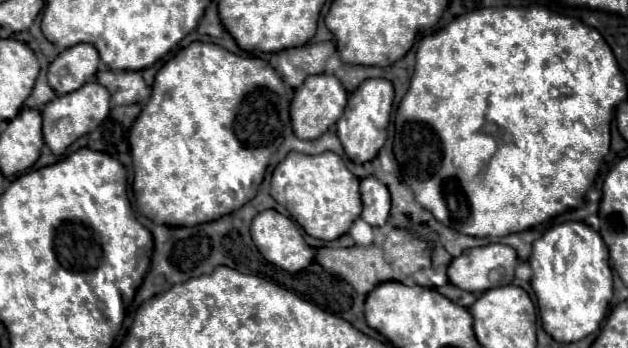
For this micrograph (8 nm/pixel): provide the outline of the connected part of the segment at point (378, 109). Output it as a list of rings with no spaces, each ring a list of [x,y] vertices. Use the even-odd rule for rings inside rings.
[[[383,78],[375,80],[365,80],[355,92],[349,96],[349,104],[343,112],[343,116],[337,122],[337,136],[343,144],[343,150],[347,158],[355,164],[365,164],[377,156],[381,146],[387,140],[387,126],[391,118],[391,108],[393,108],[393,84]]]

